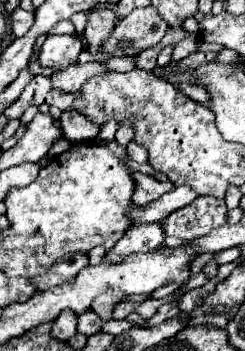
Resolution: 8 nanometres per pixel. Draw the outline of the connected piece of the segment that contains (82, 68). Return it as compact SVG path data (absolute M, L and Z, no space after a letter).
M94 61L94 63L86 63L86 65L80 65L80 63L74 63L62 71L56 71L52 75L52 87L56 89L62 89L66 93L74 93L78 89L82 89L82 85L96 77L96 75L102 75L106 73L106 65L100 63L100 61Z

